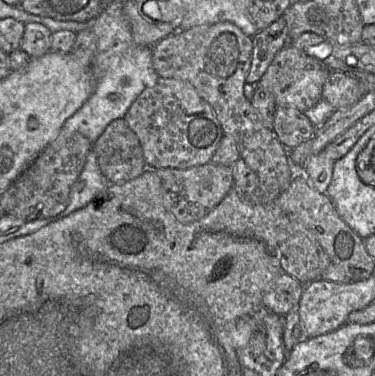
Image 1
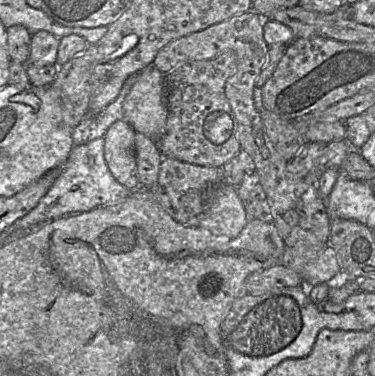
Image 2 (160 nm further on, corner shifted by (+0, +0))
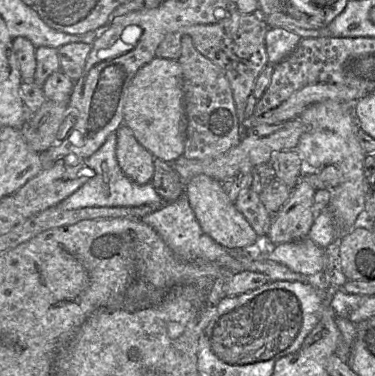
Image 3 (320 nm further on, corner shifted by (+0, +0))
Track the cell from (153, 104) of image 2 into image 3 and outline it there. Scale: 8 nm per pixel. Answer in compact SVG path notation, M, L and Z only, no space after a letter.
M154 57L132 79L125 100L124 124L154 158L174 162L183 156L187 117L184 107L182 67L178 60Z

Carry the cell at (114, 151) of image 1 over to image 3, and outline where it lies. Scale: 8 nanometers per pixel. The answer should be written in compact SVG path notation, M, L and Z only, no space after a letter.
M154 158L154 174L150 182L166 203L174 202L185 194L187 184L170 162L160 158Z

